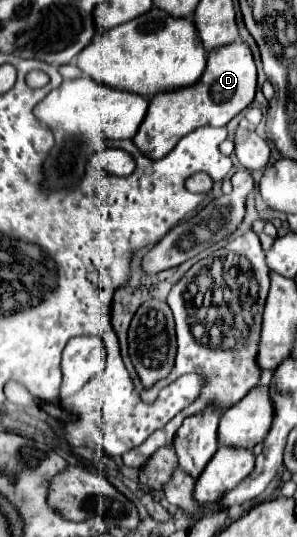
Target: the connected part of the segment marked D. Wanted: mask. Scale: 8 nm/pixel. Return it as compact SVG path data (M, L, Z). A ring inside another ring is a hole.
M236 40L230 46L220 46L208 54L206 72L196 84L170 92L158 92L150 98L146 118L134 136L134 144L144 156L158 160L166 156L178 144L178 140L192 130L200 126L226 126L236 114L252 104L256 94L256 80L258 72L254 56L246 42Z

